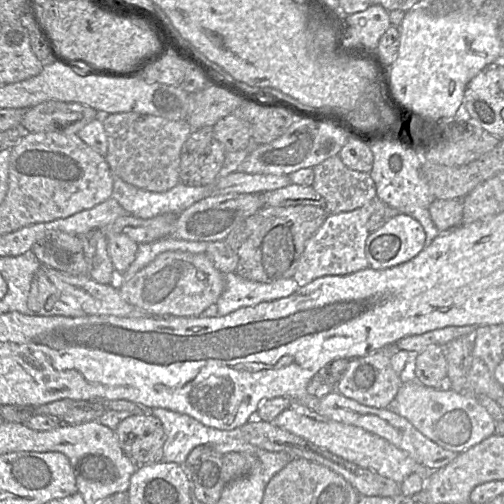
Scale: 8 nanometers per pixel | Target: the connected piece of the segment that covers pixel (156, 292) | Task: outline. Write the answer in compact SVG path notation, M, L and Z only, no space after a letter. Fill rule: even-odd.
M166 251L159 254L151 263L138 271L132 278L117 285L121 296L130 304L144 310L151 316L200 316L210 305L216 304L225 287L224 274L205 254L192 254L181 251Z

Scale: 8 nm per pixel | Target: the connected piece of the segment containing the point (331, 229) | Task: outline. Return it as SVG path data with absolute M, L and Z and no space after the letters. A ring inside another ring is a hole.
M376 197L353 211L328 214L321 227L307 242L300 258L293 276L299 286L303 287L319 277L344 276L368 268L365 244L370 233L367 230L367 222L373 213L383 209L384 206L386 204Z

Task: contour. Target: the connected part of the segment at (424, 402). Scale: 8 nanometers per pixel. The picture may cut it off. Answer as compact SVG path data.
M418 380L403 381L388 407L406 418L429 440L456 454L494 435L496 421L478 403L475 396L468 393L431 388Z

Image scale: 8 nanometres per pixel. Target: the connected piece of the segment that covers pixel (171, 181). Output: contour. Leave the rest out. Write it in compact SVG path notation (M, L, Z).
M135 112L100 115L108 139L106 162L114 176L139 189L166 192L180 182L180 152L192 132L187 121Z

